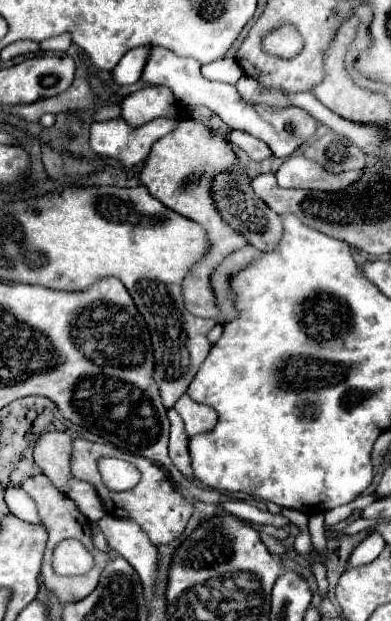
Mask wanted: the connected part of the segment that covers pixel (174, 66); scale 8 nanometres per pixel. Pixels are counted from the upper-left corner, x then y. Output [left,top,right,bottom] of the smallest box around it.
[141,47,317,159]

